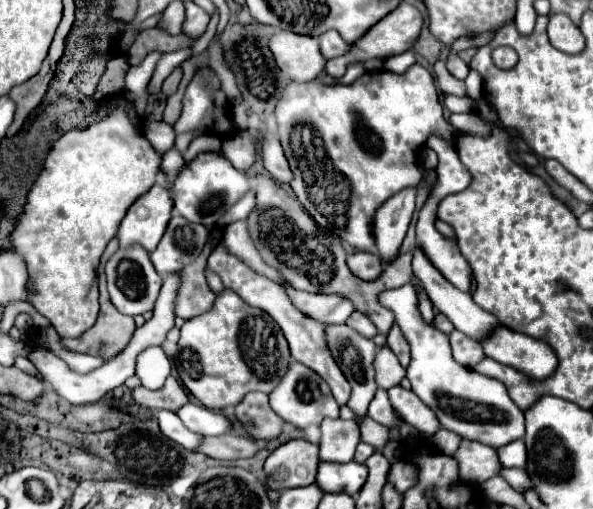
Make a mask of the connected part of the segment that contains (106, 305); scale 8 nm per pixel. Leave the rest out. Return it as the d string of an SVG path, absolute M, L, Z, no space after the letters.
M113 238L113 240L109 242L109 246L107 246L103 252L100 265L97 270L100 293L100 310L97 317L97 324L95 324L93 328L89 328L89 332L85 332L83 336L79 336L77 340L63 338L63 340L61 340L61 346L63 346L65 350L79 352L79 354L93 354L93 356L103 356L105 360L109 360L109 358L113 358L115 354L119 354L119 352L121 352L121 350L127 346L127 342L131 340L131 336L133 336L133 332L135 332L135 320L133 320L131 316L125 316L125 314L121 314L121 312L119 312L119 310L117 310L117 308L111 304L111 300L109 300L109 294L107 292L106 276L104 273L105 262L107 262L107 260L113 256L113 252L115 252L117 248L119 248L119 246L117 246L117 238Z

